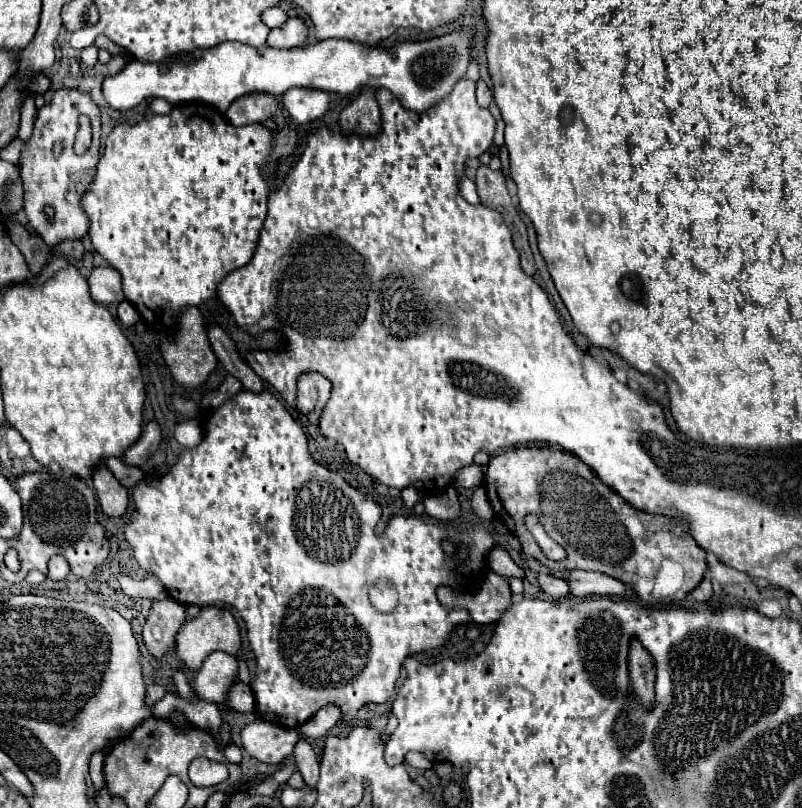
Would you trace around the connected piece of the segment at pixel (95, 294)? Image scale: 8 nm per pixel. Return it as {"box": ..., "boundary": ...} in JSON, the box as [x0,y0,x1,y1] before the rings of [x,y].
{"box":[87,266,125,304],"boundary":[[[111,266],[93,268],[87,282],[91,288],[91,298],[97,304],[113,304],[113,302],[119,304],[125,300],[121,290],[121,274]]]}

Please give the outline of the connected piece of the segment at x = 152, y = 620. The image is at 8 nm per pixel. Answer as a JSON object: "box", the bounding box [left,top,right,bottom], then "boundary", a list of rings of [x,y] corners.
{"box":[143,598,185,658],"boundary":[[[171,598],[155,600],[143,628],[143,640],[147,650],[161,658],[175,646],[175,634],[185,622],[185,606]]]}

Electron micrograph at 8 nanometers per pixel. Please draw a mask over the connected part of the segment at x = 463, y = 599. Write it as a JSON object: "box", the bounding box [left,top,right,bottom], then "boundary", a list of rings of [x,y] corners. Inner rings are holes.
{"box":[437,572,511,624],"boundary":[[[487,572],[487,578],[477,594],[455,594],[453,590],[441,586],[437,596],[439,596],[439,602],[443,602],[443,606],[467,608],[473,622],[477,624],[499,622],[499,618],[503,616],[503,610],[511,606],[509,582],[495,572]]]}

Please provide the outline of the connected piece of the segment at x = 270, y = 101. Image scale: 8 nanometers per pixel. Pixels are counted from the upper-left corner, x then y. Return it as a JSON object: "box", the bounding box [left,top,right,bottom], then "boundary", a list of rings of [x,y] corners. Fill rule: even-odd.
{"box":[227,94,279,126],"boundary":[[[249,94],[245,98],[235,100],[227,110],[227,120],[235,126],[253,124],[253,122],[265,122],[267,118],[275,116],[279,108],[277,98],[271,98],[267,94]]]}

